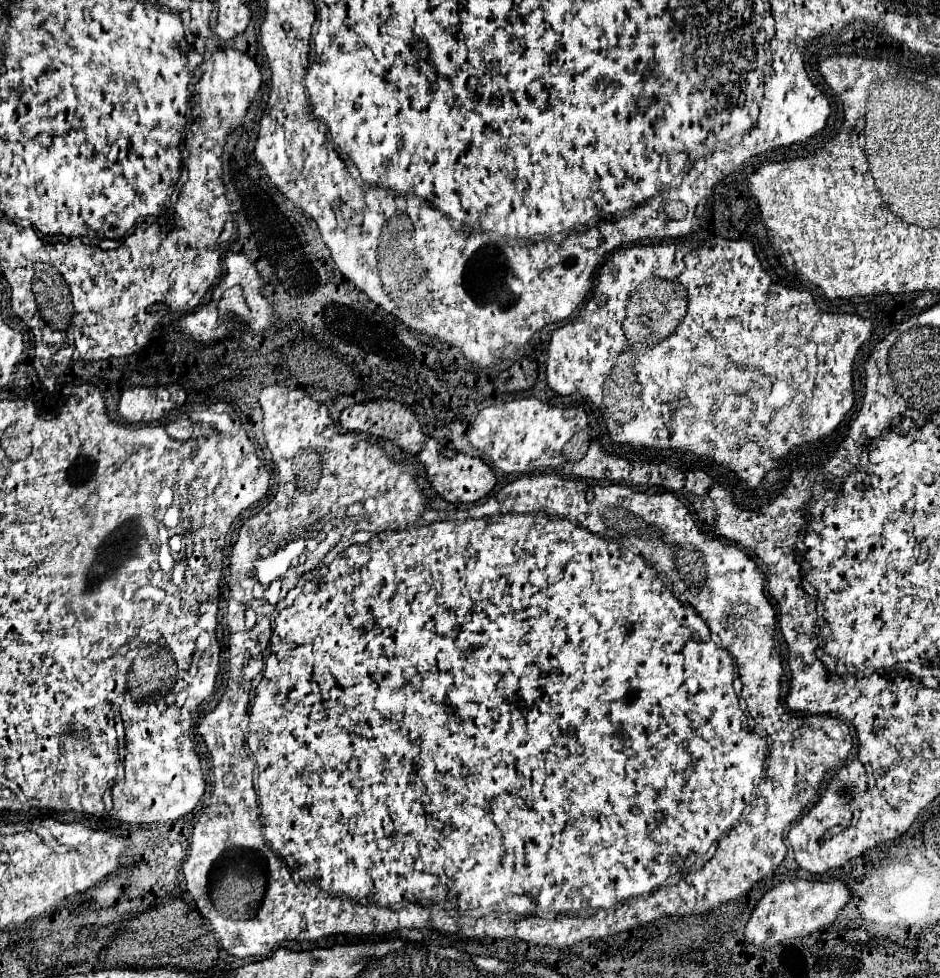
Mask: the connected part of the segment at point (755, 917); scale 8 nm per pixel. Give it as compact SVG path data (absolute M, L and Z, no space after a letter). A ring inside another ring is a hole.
M798 878L793 881L785 881L773 889L769 889L761 897L761 901L757 903L757 907L751 913L751 919L745 929L745 937L747 937L747 941L751 941L753 945L757 945L761 949L773 949L787 939L795 939L797 935L809 935L825 925L831 925L835 921L837 913L849 903L851 897L853 897L853 891L841 879L829 881L829 883L805 881L805 879Z

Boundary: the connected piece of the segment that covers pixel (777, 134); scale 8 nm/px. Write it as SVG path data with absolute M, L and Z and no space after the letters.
M787 55L783 61L775 61L775 69L771 69L769 77L763 83L763 99L759 101L759 117L755 123L755 155L767 149L785 147L791 143L805 141L817 135L829 117L829 101L817 91L817 87L809 81L803 57Z

